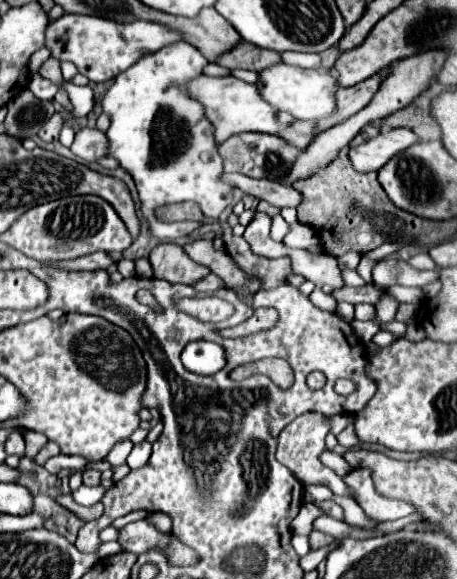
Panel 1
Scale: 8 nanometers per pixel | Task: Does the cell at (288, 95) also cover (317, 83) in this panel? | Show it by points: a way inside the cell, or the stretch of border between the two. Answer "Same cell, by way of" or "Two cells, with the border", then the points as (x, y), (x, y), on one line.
Same cell, by way of (302, 90)

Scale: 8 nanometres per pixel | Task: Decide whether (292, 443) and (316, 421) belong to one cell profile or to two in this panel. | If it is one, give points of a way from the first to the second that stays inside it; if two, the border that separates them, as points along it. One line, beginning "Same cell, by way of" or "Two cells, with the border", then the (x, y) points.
Same cell, by way of (302, 433)

